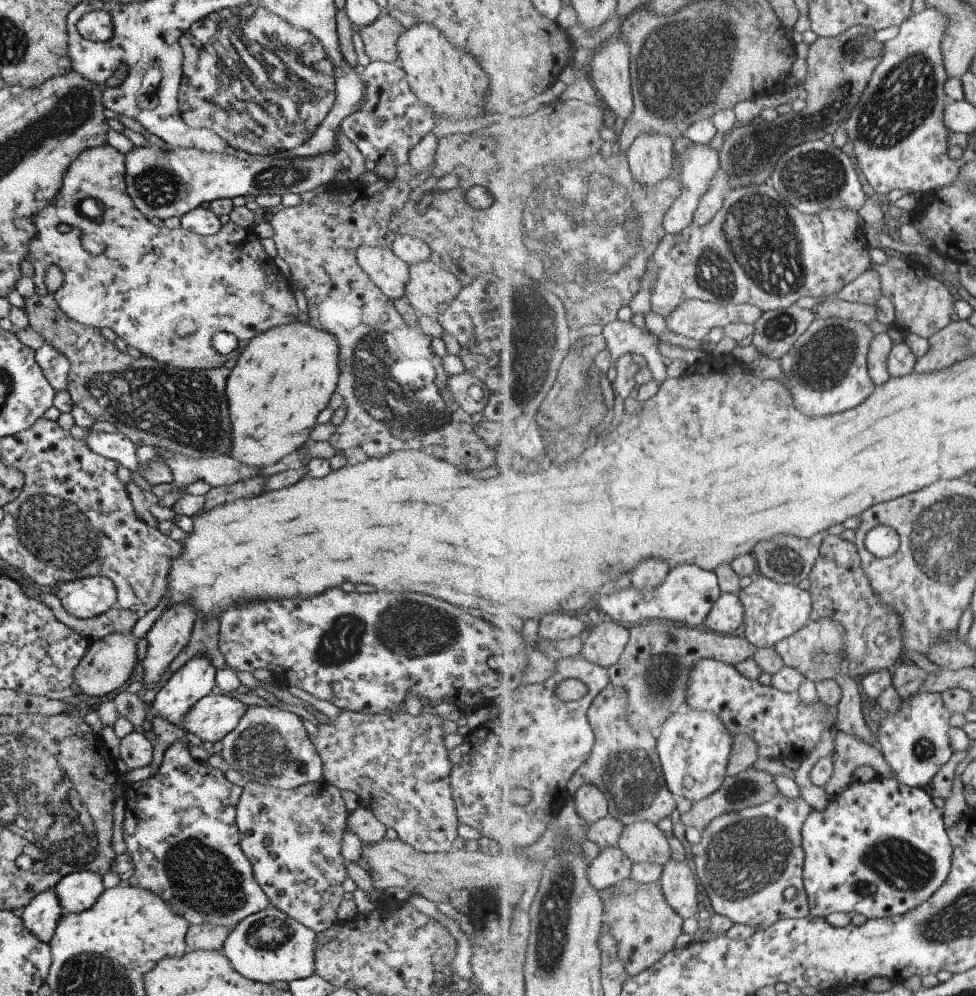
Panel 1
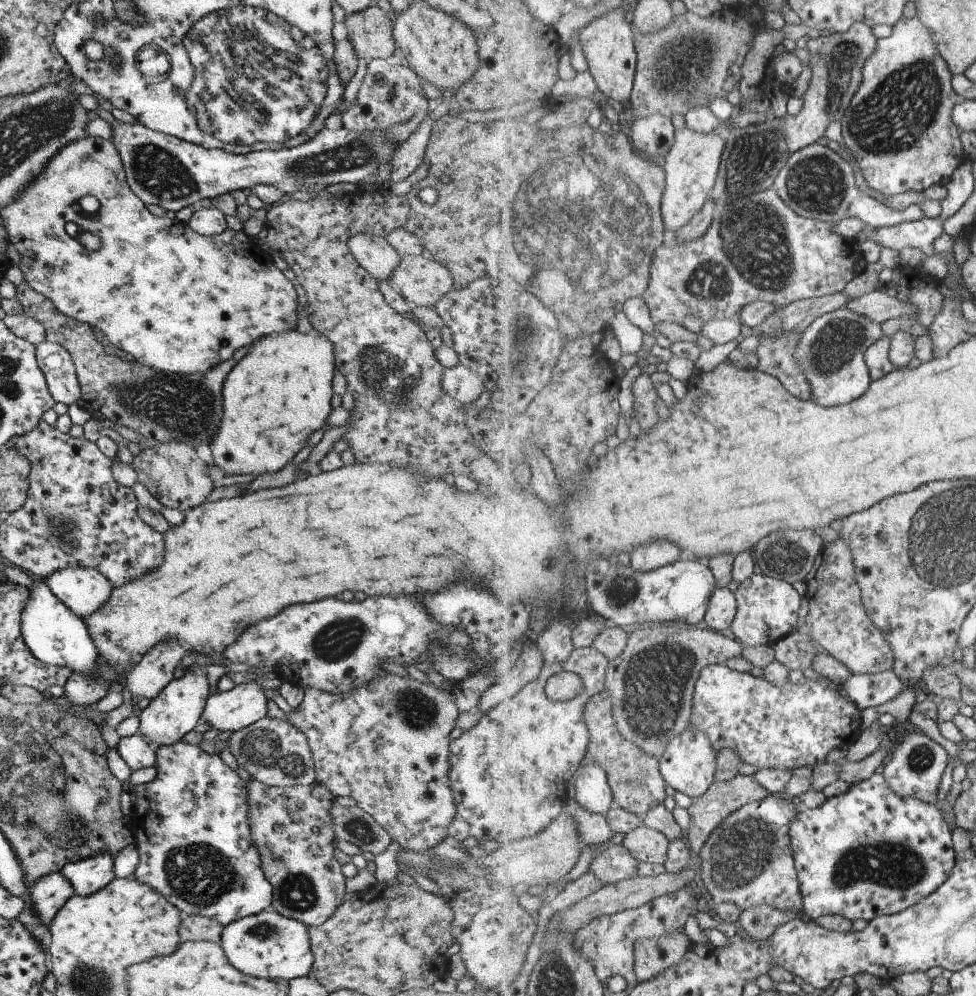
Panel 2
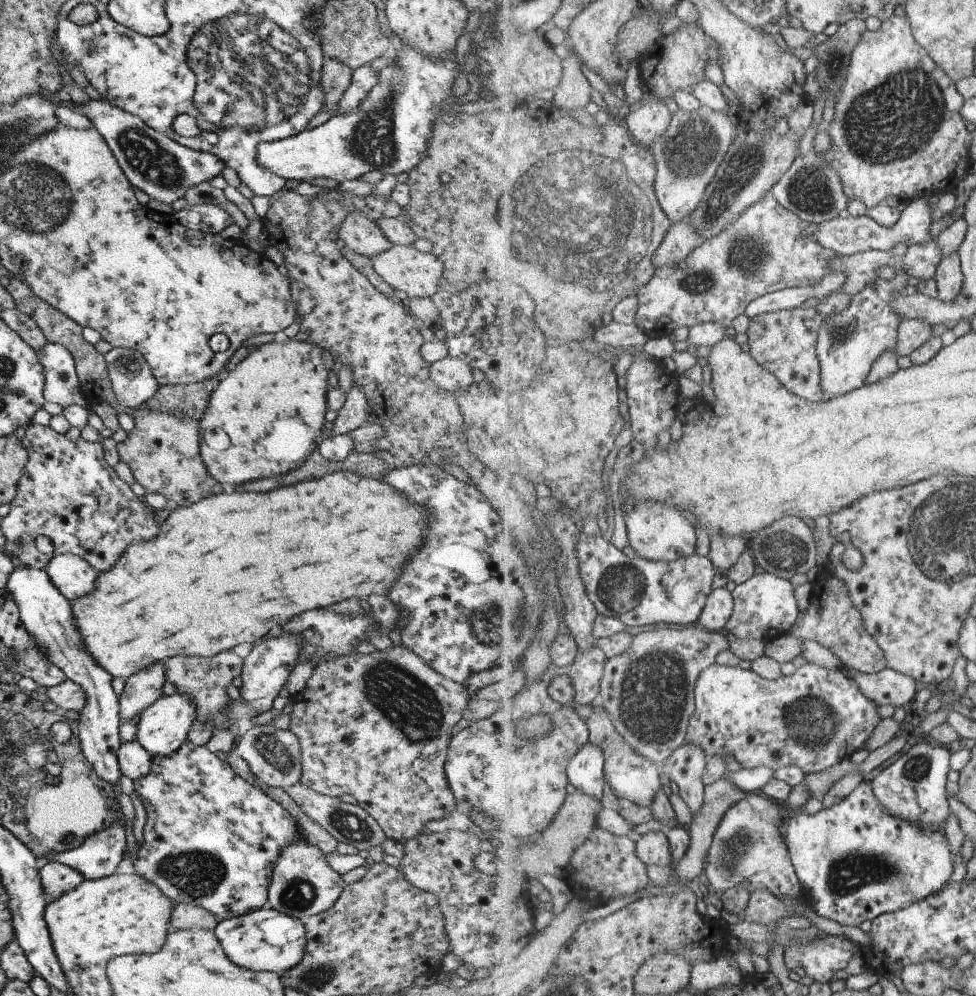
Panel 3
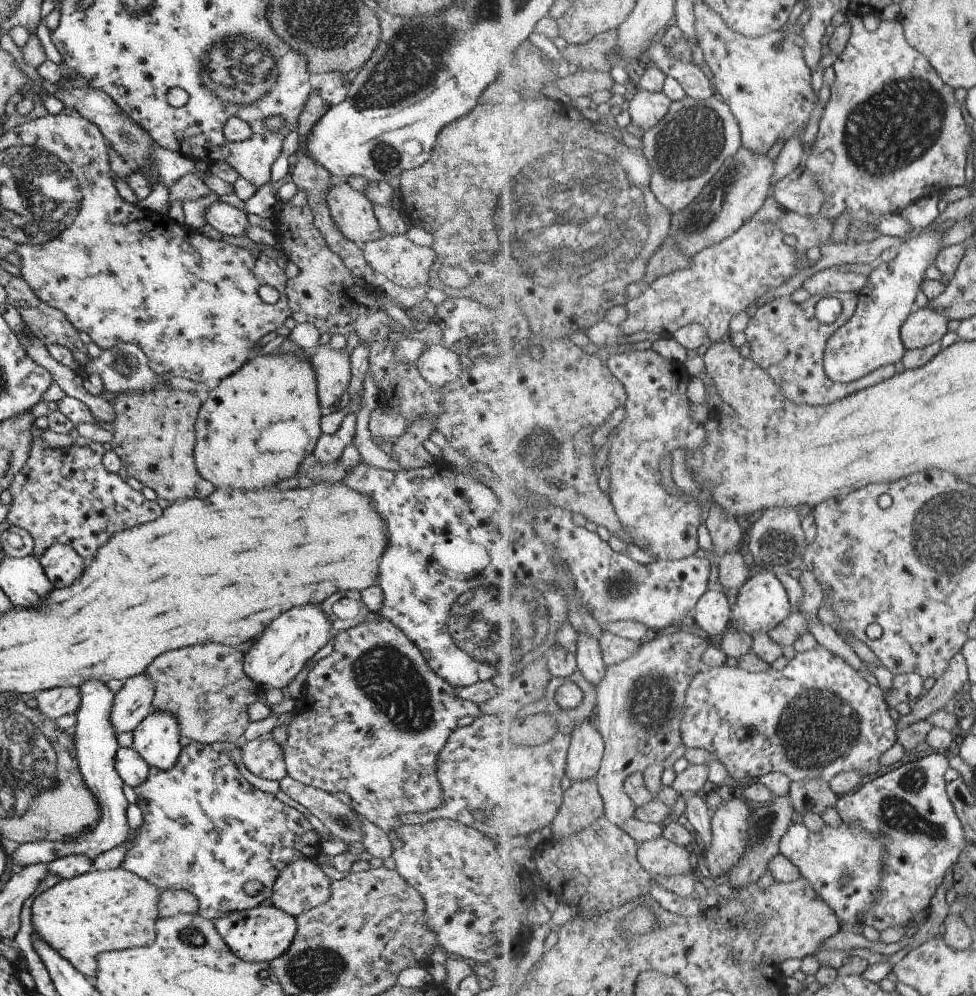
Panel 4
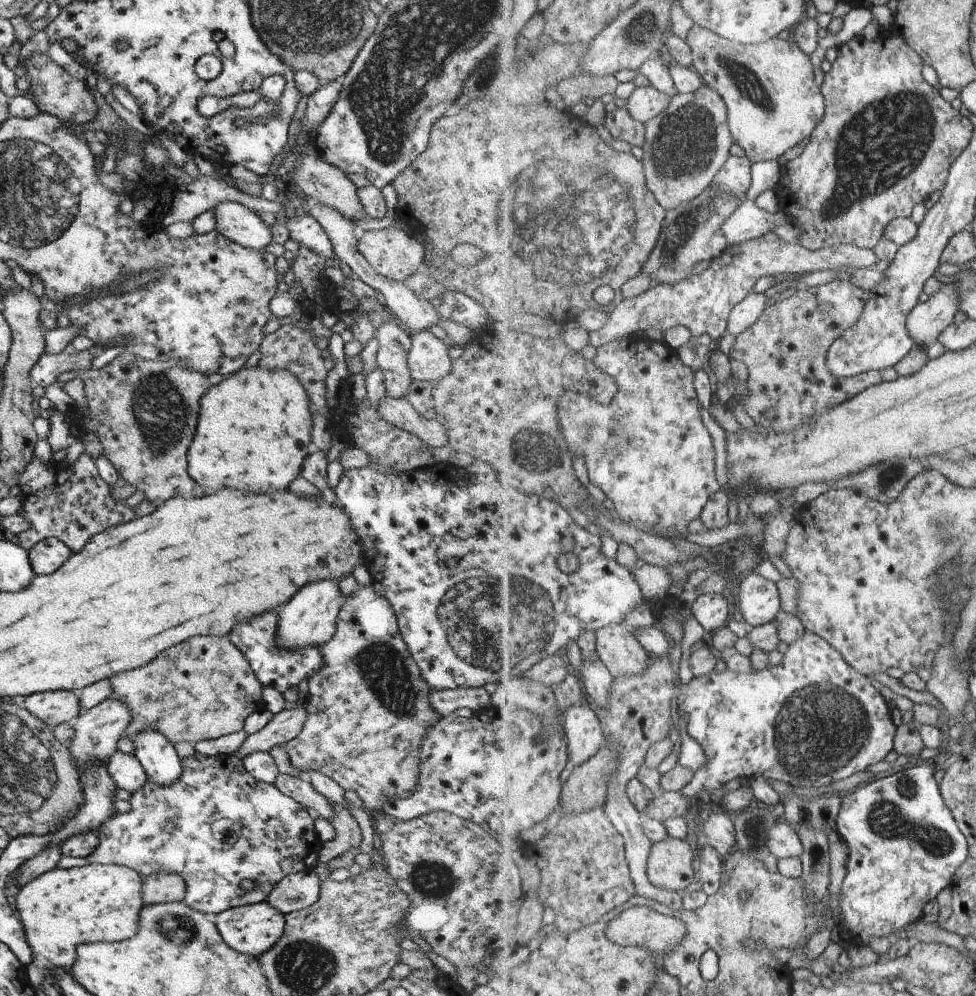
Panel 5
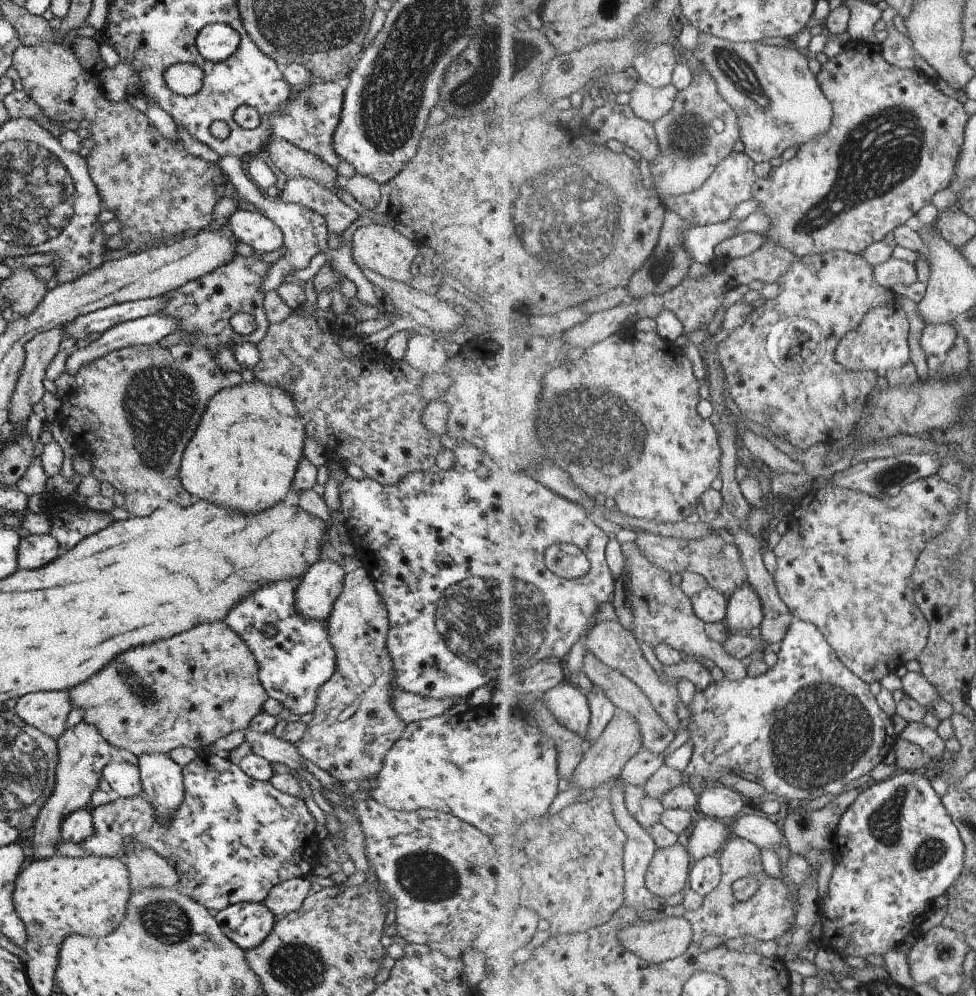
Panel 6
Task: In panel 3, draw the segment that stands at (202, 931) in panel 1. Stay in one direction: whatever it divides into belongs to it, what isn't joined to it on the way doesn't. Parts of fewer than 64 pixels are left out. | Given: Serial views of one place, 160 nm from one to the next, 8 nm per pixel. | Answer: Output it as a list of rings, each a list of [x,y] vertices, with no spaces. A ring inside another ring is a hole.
[[[174,903],[168,922],[167,932],[203,929],[213,931],[218,923],[214,914],[204,908],[183,903]]]

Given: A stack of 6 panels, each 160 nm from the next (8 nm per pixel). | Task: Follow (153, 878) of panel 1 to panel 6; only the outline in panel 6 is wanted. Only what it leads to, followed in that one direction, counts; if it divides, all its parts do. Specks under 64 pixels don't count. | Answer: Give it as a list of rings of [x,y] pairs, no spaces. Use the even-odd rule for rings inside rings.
[[[197,753],[191,762],[181,767],[181,776],[181,804],[168,822],[160,821],[145,796],[118,797],[103,806],[94,807],[89,812],[95,821],[93,834],[77,844],[60,840],[56,844],[56,854],[69,858],[96,856],[121,860],[126,853],[126,845],[134,843],[147,847],[176,870],[177,892],[203,905],[212,913],[240,902],[261,903],[275,884],[311,874],[319,853],[319,842],[314,833],[314,819],[303,799],[278,791],[269,781],[261,782],[249,778],[227,757],[221,757],[217,761],[211,756]]]

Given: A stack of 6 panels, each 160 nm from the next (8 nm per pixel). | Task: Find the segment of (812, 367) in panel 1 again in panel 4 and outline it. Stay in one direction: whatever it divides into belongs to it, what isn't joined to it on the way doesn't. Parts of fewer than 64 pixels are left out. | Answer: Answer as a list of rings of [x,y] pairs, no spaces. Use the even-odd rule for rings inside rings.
[[[930,226],[914,234],[899,248],[897,256],[888,263],[879,262],[867,279],[859,295],[856,313],[832,337],[824,354],[824,367],[828,377],[836,383],[855,383],[878,368],[897,364],[907,352],[901,331],[911,313],[915,311],[915,298],[923,285],[923,272],[935,264],[944,234],[931,231]]]

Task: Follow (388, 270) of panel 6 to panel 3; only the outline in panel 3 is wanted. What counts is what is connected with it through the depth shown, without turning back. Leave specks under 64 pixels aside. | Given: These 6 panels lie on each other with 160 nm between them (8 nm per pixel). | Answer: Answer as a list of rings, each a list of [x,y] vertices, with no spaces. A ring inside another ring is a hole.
[[[392,245],[371,258],[375,272],[395,291],[401,290],[407,299],[425,298],[435,294],[442,275],[442,264],[431,253],[417,251],[411,245]]]

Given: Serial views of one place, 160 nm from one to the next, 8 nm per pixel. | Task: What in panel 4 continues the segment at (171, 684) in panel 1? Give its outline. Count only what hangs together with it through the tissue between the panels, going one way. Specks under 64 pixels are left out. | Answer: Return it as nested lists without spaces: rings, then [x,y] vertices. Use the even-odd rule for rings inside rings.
[[[152,711],[132,730],[132,747],[141,758],[156,769],[170,769],[180,748],[177,719],[163,711]]]

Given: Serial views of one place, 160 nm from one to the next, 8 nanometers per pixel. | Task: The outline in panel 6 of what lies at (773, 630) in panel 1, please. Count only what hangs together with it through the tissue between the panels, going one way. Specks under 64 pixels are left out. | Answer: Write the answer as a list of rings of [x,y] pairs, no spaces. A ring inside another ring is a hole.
[[[743,583],[731,594],[728,602],[727,624],[731,634],[760,628],[764,621],[764,604],[760,594],[751,583]]]

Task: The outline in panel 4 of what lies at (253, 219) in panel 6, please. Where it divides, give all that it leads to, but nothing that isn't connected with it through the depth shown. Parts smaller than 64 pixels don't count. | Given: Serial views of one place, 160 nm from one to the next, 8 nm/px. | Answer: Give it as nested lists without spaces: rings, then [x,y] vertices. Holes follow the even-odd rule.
[[[213,201],[204,212],[204,222],[225,236],[240,236],[249,226],[246,214],[227,203]]]

